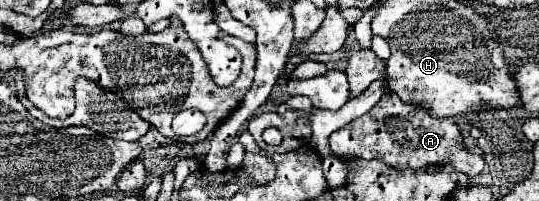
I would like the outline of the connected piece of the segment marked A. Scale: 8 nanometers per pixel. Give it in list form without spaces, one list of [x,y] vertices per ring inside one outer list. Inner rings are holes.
[[[385,93],[369,113],[331,133],[329,145],[337,157],[349,155],[361,159],[381,159],[383,163],[389,163],[397,169],[421,169],[429,163],[449,163],[471,177],[479,175],[483,169],[483,159],[461,147],[463,133],[457,123],[451,119],[433,119],[425,115],[423,109],[403,103],[393,93]]]

